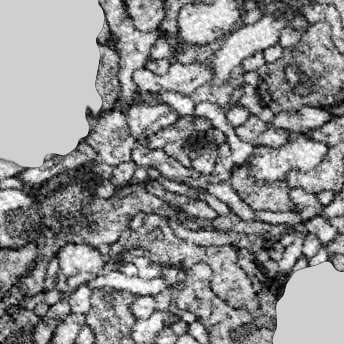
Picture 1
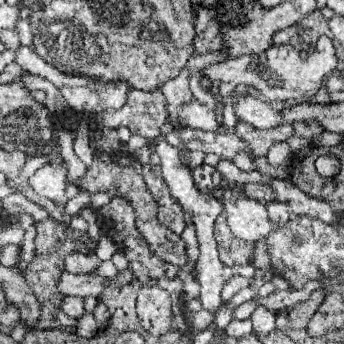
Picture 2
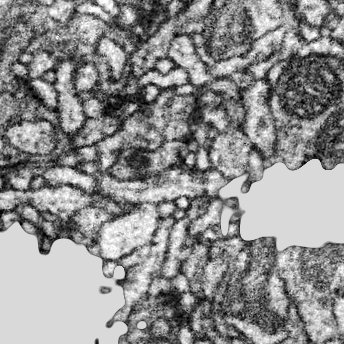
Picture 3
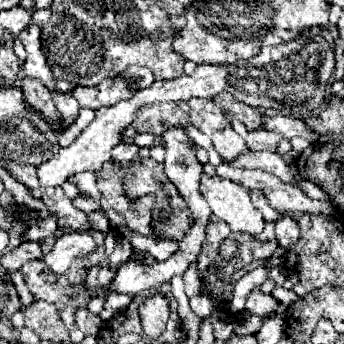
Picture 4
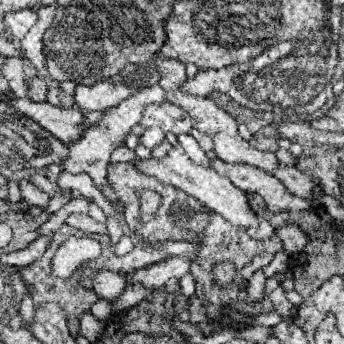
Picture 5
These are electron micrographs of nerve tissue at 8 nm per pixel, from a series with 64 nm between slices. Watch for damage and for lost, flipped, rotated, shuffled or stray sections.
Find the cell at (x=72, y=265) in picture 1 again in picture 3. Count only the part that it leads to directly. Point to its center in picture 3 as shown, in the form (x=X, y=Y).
(x=181, y=51)

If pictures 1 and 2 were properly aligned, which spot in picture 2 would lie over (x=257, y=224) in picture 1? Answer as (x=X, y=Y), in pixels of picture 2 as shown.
(x=209, y=264)

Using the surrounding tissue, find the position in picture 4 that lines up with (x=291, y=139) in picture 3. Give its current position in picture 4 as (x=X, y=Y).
(x=125, y=58)

